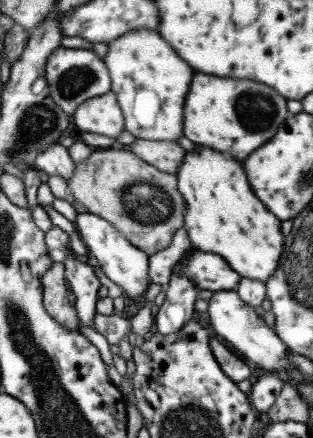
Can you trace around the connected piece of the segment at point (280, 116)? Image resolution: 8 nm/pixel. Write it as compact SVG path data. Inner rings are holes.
M193 74L183 102L183 136L195 146L199 144L199 148L215 150L223 158L235 158L237 162L243 162L253 150L271 140L289 118L283 96L249 80Z

